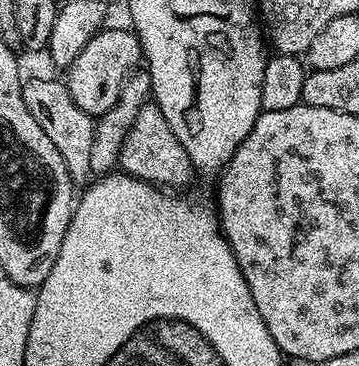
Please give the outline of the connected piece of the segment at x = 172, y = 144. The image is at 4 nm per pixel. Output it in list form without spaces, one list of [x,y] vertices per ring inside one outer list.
[[[148,104],[141,108],[131,131],[127,133],[127,139],[123,142],[119,153],[119,166],[122,173],[160,188],[187,186],[191,182],[191,177],[196,177],[197,174],[189,152],[185,152],[173,128],[169,128],[169,120],[165,120],[162,105],[159,104]]]

